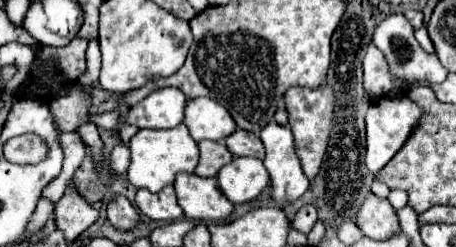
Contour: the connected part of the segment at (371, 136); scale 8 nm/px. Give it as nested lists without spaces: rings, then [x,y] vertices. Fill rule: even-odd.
[[[384,97],[372,105],[366,113],[366,167],[376,173],[380,171],[408,141],[412,131],[422,123],[424,111],[418,103],[404,97]]]

